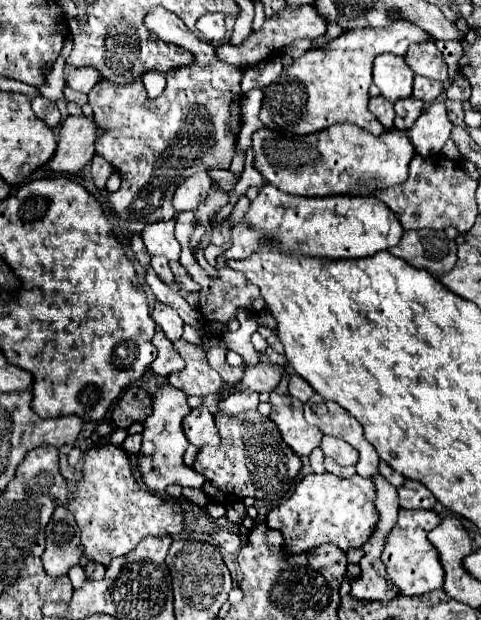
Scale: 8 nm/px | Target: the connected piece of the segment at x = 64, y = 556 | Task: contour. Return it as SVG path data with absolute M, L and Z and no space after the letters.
M58 505L46 527L46 551L42 553L46 573L52 577L66 575L80 561L82 553L80 529L72 513L64 505Z

